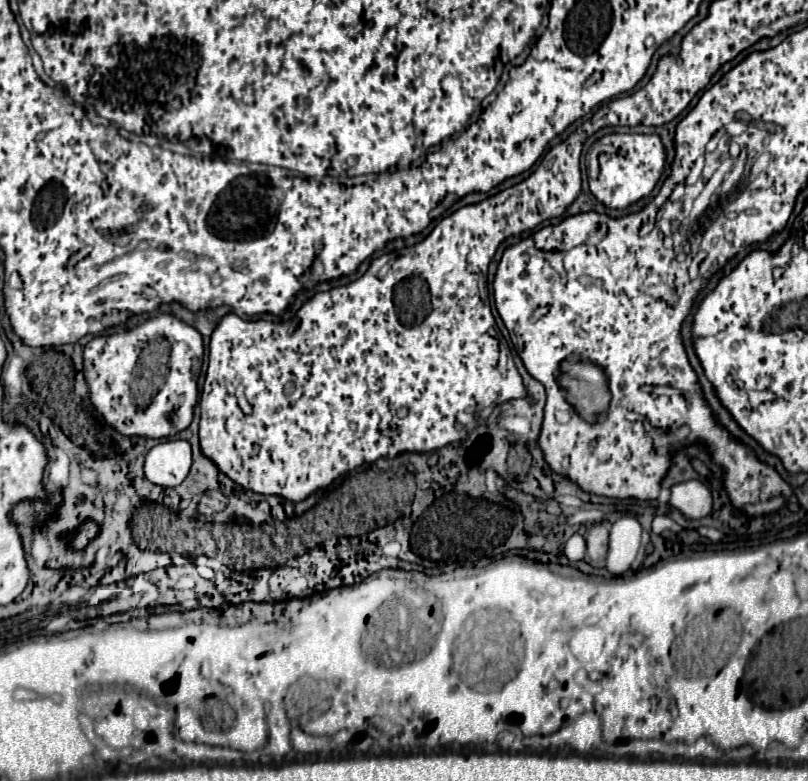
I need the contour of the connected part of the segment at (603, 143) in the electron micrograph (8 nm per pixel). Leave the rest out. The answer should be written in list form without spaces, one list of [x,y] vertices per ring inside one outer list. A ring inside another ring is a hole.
[[[606,134],[594,142],[590,152],[598,154],[600,164],[598,176],[590,178],[590,190],[602,204],[618,210],[634,204],[654,190],[666,160],[664,146],[656,134]]]

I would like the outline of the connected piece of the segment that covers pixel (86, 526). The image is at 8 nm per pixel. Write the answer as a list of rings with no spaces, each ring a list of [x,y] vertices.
[[[84,522],[82,528],[80,528],[80,532],[78,532],[78,536],[72,542],[74,548],[84,548],[96,534],[98,534],[98,526],[94,522]]]

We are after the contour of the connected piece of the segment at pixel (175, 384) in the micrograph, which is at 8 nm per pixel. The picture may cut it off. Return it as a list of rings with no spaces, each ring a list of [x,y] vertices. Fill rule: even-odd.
[[[172,314],[154,316],[132,330],[112,336],[96,336],[84,348],[84,376],[90,388],[90,400],[96,410],[104,416],[104,420],[116,428],[124,436],[146,436],[146,438],[166,438],[186,430],[192,422],[194,406],[199,402],[198,376],[202,366],[204,346],[202,336],[198,330],[182,322]],[[156,336],[166,338],[172,344],[170,354],[170,374],[158,390],[158,398],[146,406],[146,410],[138,410],[130,402],[130,378],[138,360],[138,354],[146,346],[146,342],[154,340]]]

